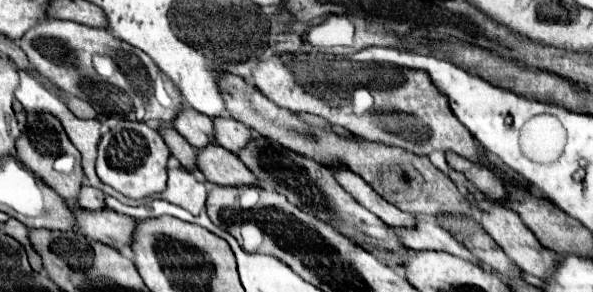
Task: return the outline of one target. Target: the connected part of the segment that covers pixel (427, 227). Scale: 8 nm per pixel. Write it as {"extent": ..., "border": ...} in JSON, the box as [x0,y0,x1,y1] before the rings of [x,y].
{"extent":[395,219,479,263],"border":[[[419,219],[419,225],[415,229],[395,229],[397,235],[401,237],[401,241],[413,249],[413,251],[445,251],[451,255],[457,255],[461,259],[467,261],[475,261],[479,263],[479,259],[475,255],[471,255],[471,251],[459,243],[455,239],[455,235],[451,235],[447,229],[439,227],[433,219]]]}

